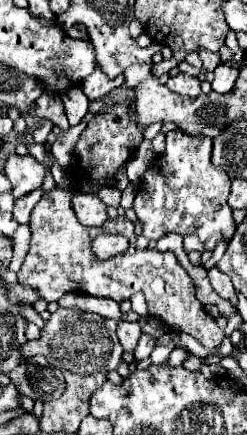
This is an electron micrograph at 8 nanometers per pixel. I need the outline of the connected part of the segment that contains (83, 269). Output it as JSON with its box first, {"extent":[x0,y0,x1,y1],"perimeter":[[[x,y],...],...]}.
{"extent":[18,189,224,347],"perimeter":[[[52,189],[42,195],[40,203],[32,209],[30,219],[30,249],[18,271],[18,283],[28,285],[38,291],[40,299],[52,303],[62,297],[62,293],[82,291],[92,297],[114,299],[116,303],[130,299],[134,293],[142,291],[146,295],[148,313],[162,323],[192,335],[204,347],[218,347],[224,341],[224,331],[206,313],[194,295],[194,285],[188,273],[180,267],[174,253],[160,253],[156,249],[136,249],[136,235],[130,233],[130,247],[124,255],[108,259],[104,263],[94,261],[90,241],[104,233],[100,227],[84,227],[78,223],[72,211],[72,193],[66,189]]]}

